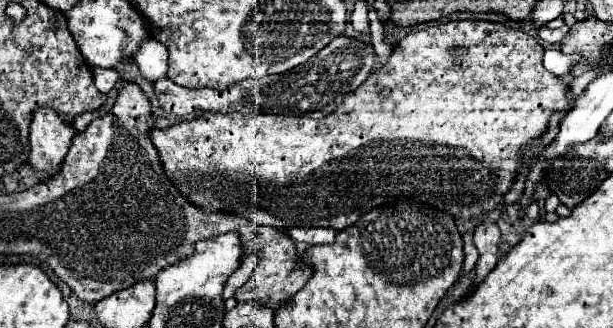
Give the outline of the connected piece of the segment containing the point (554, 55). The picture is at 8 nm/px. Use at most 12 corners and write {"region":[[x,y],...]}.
{"region":[[545,50],[543,66],[555,76],[571,70],[577,58]]}

